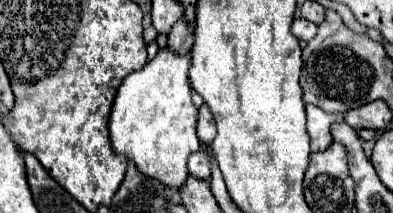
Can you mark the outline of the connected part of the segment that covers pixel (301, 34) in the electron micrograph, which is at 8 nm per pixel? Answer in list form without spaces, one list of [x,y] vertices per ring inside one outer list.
[[[296,19],[292,23],[292,33],[302,39],[302,41],[310,41],[318,31],[318,25],[312,23],[312,21],[306,21],[306,19]]]

